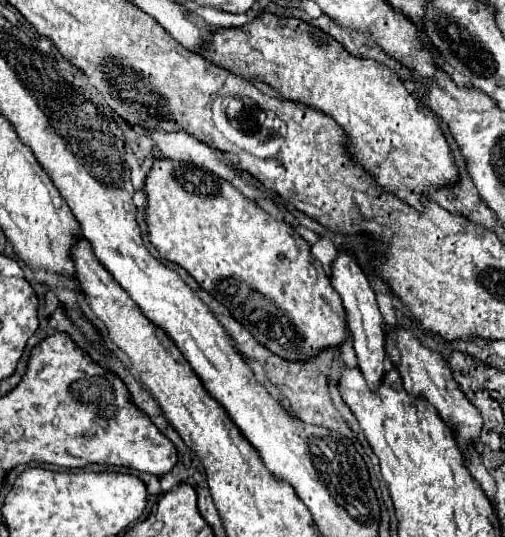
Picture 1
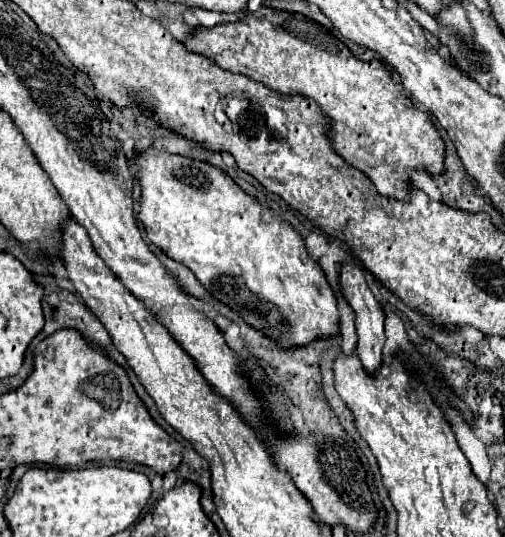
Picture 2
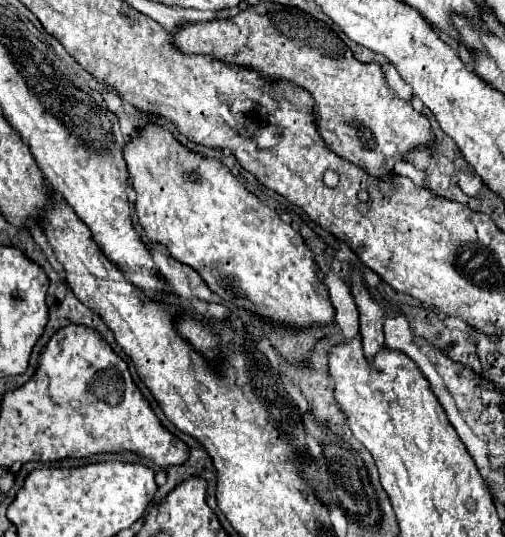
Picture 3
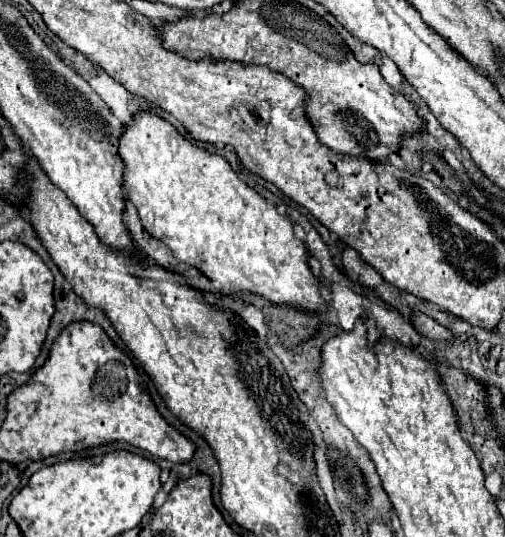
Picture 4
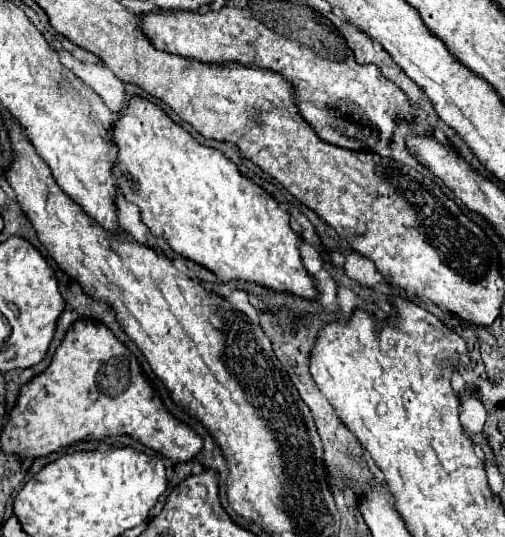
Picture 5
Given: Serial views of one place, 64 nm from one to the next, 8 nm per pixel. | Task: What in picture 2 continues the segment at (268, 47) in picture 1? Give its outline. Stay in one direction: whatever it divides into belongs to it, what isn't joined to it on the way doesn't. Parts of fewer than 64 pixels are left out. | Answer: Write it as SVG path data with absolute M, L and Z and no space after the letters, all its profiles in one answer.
M262 6L258 12L252 12L242 20L222 22L214 26L214 30L206 26L194 28L194 32L184 40L184 46L194 54L204 54L212 58L224 70L246 74L272 90L278 90L282 94L304 94L316 100L322 112L330 118L326 134L332 148L350 166L364 172L376 184L380 194L408 200L408 180L412 170L442 172L444 142L432 124L430 114L414 108L412 100L404 94L402 84L390 78L390 70L380 60L362 62L352 56L344 42L340 42L340 48L336 48L336 52L324 52L324 48L316 48L316 44L300 40L300 14Z

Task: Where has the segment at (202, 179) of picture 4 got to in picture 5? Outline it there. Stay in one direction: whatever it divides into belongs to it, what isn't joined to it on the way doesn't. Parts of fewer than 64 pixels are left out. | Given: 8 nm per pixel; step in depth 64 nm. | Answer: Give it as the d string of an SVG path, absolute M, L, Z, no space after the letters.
M132 96L126 110L118 114L112 128L112 142L118 146L118 164L112 168L118 190L128 202L140 208L142 222L150 232L168 240L174 252L206 266L222 282L244 278L278 292L282 290L304 298L316 298L314 280L302 264L298 236L290 228L288 212L280 210L272 194L246 178L220 150L198 144L160 106L142 96Z

